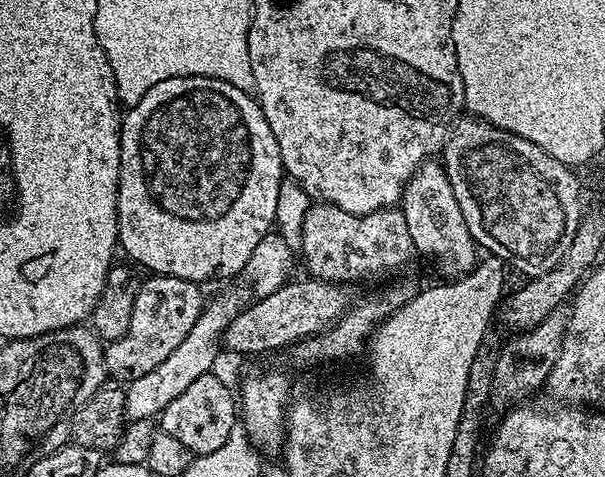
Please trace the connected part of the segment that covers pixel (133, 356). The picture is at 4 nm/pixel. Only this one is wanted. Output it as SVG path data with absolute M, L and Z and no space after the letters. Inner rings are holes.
M156 274L148 279L147 283L144 281L140 285L137 296L133 300L133 316L129 316L129 328L125 336L121 336L116 342L106 343L104 349L104 364L112 379L115 377L117 381L123 382L119 384L130 384L137 376L145 376L145 372L153 372L153 368L157 368L157 364L161 364L165 356L169 356L169 352L173 352L173 348L177 348L177 344L181 344L185 336L189 336L193 324L197 324L205 305L203 294L199 291L202 289L194 282L168 274Z

